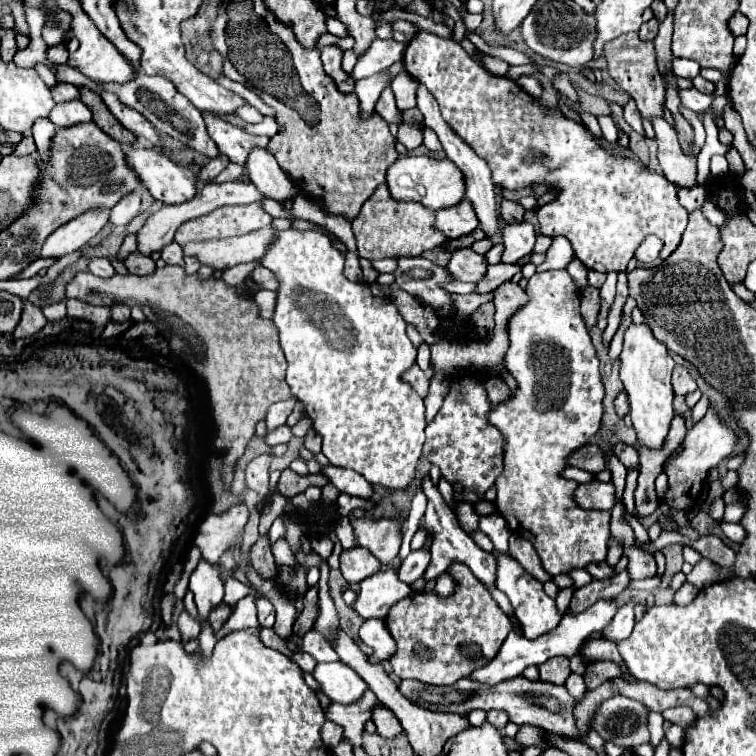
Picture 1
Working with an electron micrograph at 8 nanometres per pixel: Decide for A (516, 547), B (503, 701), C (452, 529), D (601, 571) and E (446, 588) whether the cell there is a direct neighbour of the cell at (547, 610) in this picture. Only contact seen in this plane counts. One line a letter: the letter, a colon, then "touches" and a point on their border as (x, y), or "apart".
A: touches (524, 568)
B: apart
C: touches (495, 567)
D: apart
E: apart

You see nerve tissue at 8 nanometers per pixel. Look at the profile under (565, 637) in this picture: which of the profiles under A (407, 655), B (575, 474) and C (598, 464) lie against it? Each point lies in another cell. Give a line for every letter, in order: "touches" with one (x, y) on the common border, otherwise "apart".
A: touches (494, 656)
B: apart
C: apart

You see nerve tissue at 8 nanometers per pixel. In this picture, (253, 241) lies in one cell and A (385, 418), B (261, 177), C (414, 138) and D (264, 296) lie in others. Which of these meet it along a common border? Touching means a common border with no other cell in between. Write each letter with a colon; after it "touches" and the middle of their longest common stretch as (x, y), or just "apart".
A: touches (269, 247)
B: apart
C: apart
D: apart

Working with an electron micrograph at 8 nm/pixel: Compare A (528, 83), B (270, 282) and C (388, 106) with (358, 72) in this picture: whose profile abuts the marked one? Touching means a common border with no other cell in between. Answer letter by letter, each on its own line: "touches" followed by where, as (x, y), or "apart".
A: apart
B: apart
C: apart

